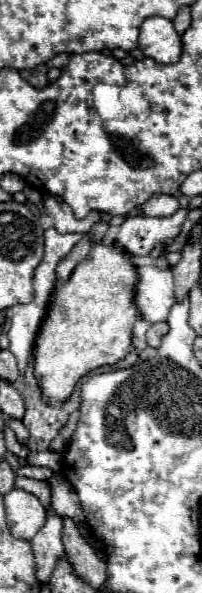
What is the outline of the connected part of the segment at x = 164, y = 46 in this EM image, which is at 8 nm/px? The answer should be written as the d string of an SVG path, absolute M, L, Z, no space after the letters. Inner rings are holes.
M151 16L151 18L147 18L147 20L141 24L139 50L141 50L145 56L153 58L155 62L173 64L173 62L177 62L179 56L181 56L181 36L175 32L171 20L163 18L163 16Z

